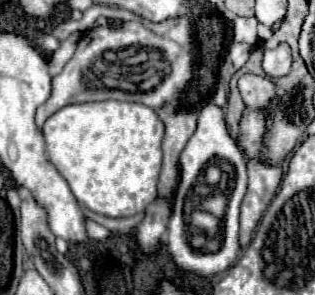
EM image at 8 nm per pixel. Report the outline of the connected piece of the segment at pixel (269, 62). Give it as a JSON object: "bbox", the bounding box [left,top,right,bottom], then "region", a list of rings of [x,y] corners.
{"bbox":[262,44,292,78],"region":[[[280,44],[280,46],[274,48],[274,50],[266,50],[266,54],[264,54],[264,62],[262,62],[262,68],[266,70],[266,74],[268,74],[270,78],[278,78],[278,76],[288,74],[290,64],[292,64],[290,46]]]}

